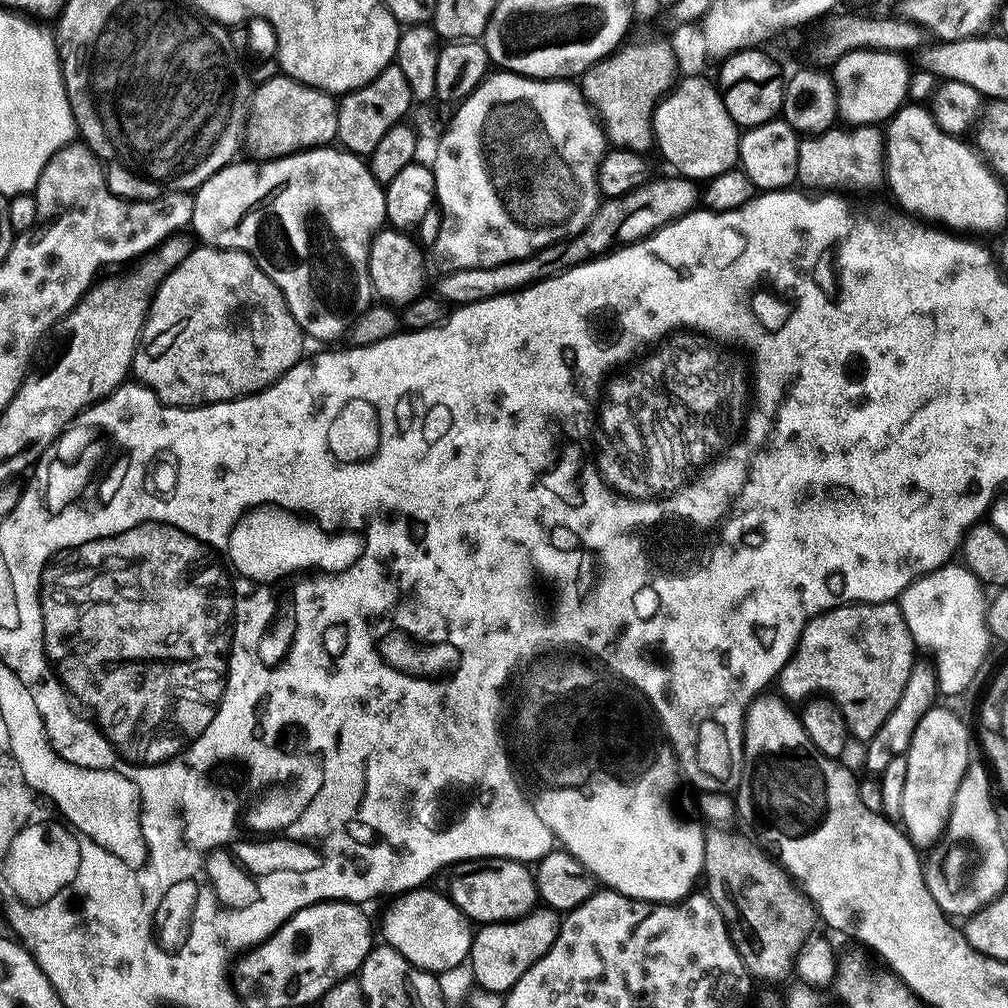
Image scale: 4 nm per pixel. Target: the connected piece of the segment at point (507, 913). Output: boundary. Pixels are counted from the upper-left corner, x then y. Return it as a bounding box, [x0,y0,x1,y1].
[447,860,537,925]

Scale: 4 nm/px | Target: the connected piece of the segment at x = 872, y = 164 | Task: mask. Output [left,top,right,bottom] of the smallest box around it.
[796,126,886,194]

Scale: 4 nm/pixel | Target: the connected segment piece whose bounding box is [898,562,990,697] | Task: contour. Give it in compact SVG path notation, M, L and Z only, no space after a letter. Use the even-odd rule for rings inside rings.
M949 562L943 568L919 576L898 598L905 614L940 612L932 624L932 640L936 643L936 687L939 695L956 696L976 680L988 656L990 633L986 619L986 595L980 580L963 563Z

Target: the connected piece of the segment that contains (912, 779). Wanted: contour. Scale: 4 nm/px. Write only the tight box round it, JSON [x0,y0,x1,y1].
[899,706,970,850]

